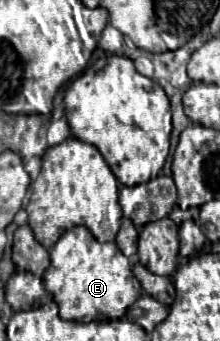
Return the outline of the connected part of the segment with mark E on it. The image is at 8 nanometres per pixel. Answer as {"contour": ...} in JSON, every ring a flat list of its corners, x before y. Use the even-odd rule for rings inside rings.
{"contour":[[85,226,67,230,51,250,51,266,43,274,45,290,59,306,63,320,113,320,121,318,139,298,142,289,131,272,131,262,115,242,97,242]]}

